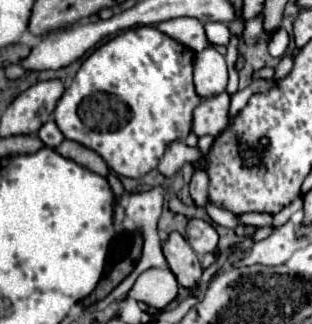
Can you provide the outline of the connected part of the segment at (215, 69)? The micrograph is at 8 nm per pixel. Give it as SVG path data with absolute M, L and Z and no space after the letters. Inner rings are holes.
M214 46L198 52L198 62L194 64L194 84L202 98L210 98L226 90L228 66L224 56Z

